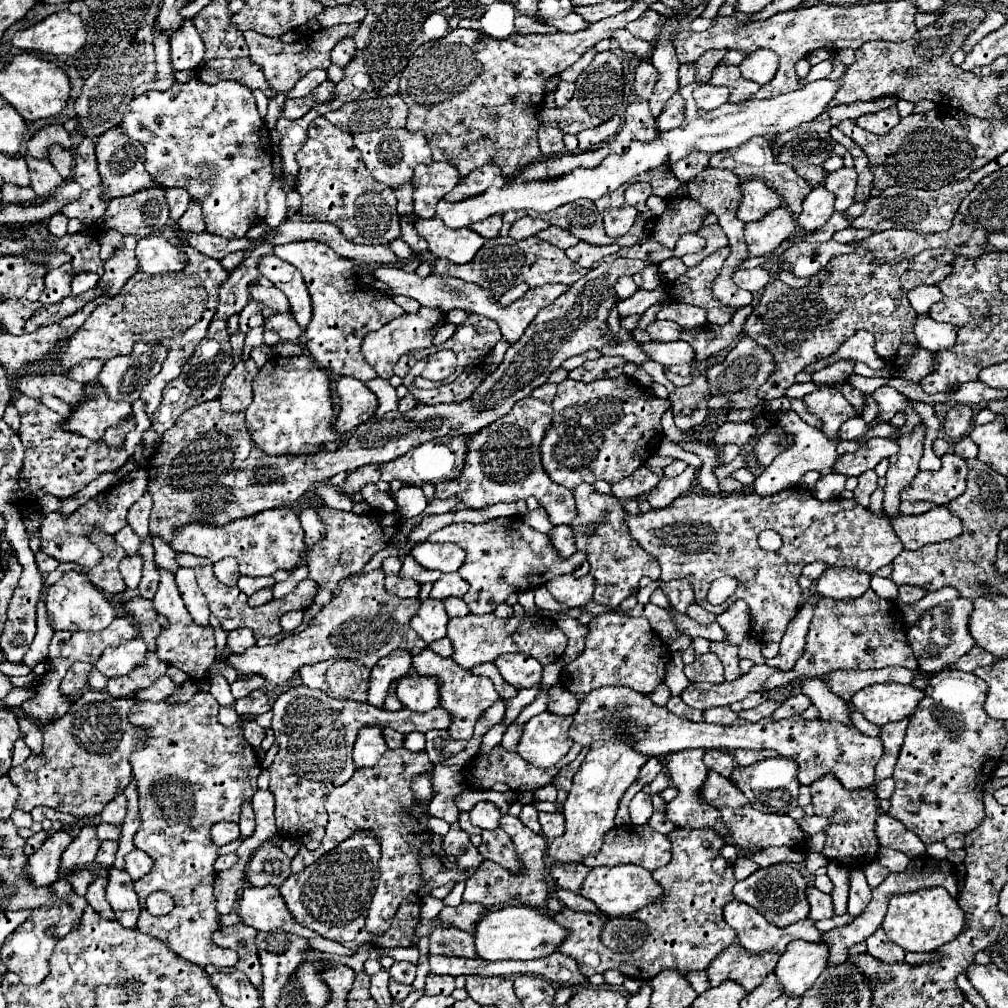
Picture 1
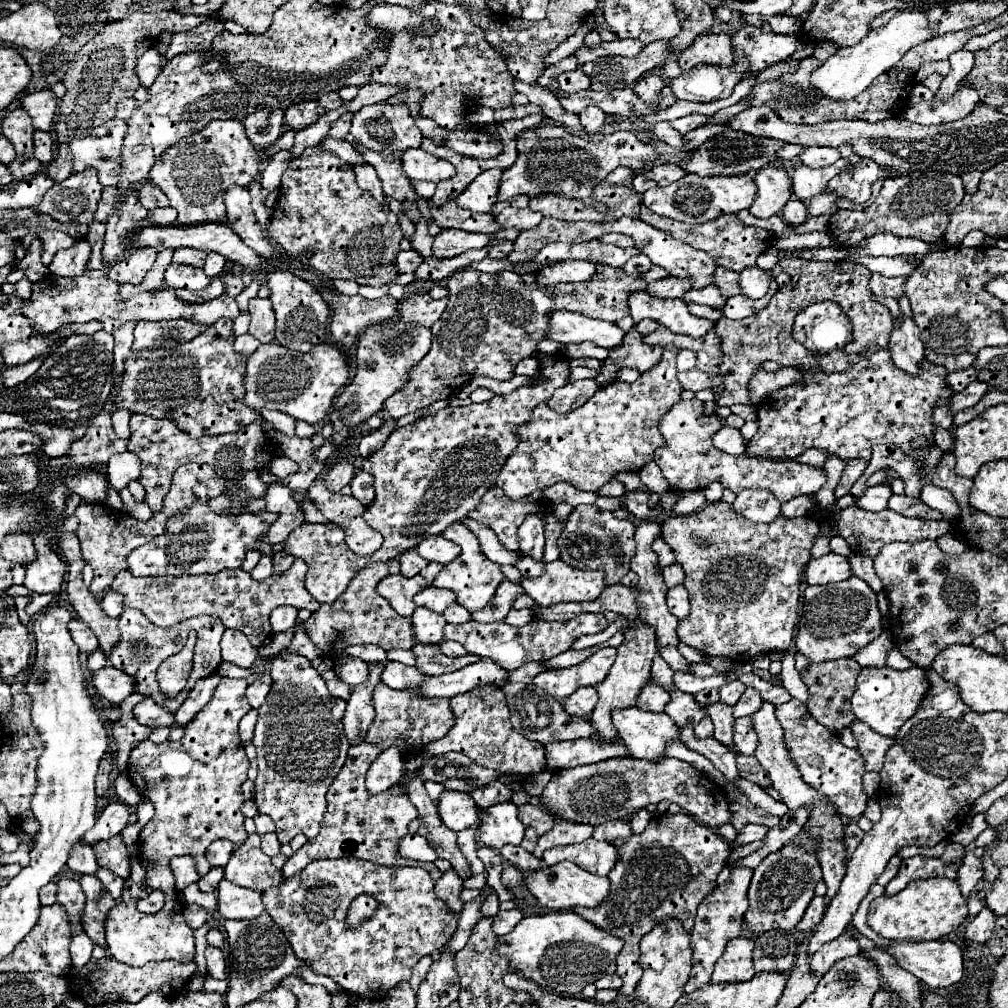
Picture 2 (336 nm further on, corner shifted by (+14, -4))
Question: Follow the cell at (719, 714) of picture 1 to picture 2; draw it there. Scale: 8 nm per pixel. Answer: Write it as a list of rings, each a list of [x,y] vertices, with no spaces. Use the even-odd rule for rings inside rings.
[[[675,690],[671,694],[669,704],[665,706],[665,714],[671,716],[671,720],[681,728],[695,728],[707,714],[703,706],[697,706],[695,696]]]

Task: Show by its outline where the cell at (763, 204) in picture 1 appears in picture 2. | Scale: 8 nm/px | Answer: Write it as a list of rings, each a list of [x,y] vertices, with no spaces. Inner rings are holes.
[[[685,174],[681,180],[665,188],[653,188],[643,194],[643,202],[649,210],[653,210],[659,216],[667,216],[687,224],[701,224],[723,214],[733,214],[743,208],[751,208],[755,198],[757,198],[757,186],[751,176],[701,178],[697,174]]]

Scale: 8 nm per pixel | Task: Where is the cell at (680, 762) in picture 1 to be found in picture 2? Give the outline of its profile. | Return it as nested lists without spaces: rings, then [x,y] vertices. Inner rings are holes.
[[[639,708],[613,712],[613,724],[621,742],[633,758],[661,762],[669,742],[681,742],[679,726],[667,714],[643,712]]]

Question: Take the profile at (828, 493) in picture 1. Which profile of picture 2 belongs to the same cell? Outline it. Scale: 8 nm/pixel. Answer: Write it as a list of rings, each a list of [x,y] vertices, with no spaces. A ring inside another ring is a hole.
[[[801,494],[801,496],[791,498],[789,502],[783,502],[781,504],[781,514],[787,516],[787,518],[797,518],[797,516],[805,516],[813,506],[815,506],[813,496]]]

